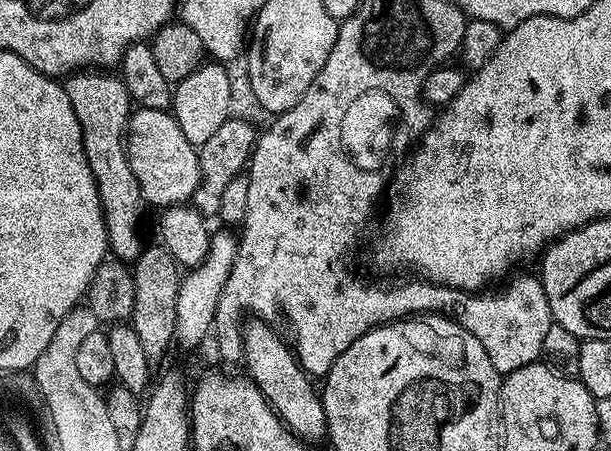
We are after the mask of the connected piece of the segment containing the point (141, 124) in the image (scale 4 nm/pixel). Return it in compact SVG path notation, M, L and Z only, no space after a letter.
M137 106L133 110L132 118L128 121L128 133L126 136L126 150L130 169L134 169L134 177L138 177L140 192L145 204L156 206L156 209L166 207L178 207L187 204L193 193L200 188L200 157L198 149L186 141L182 128L173 117L171 110L159 111L154 108Z

